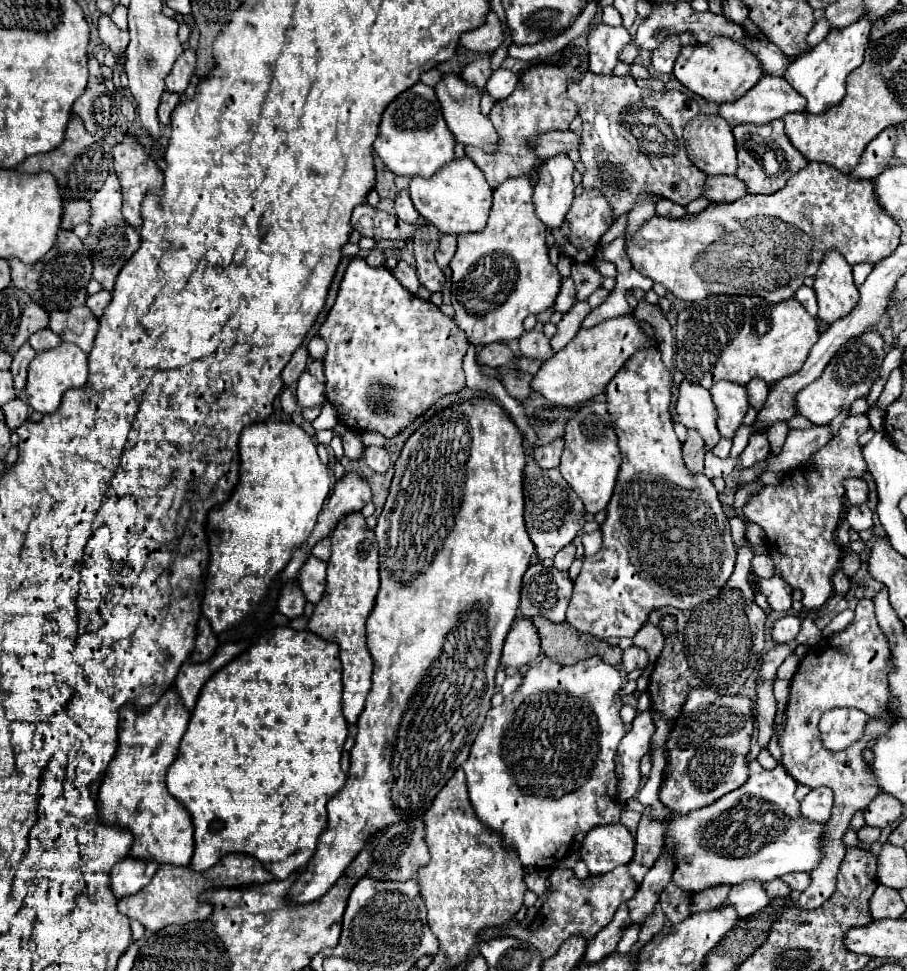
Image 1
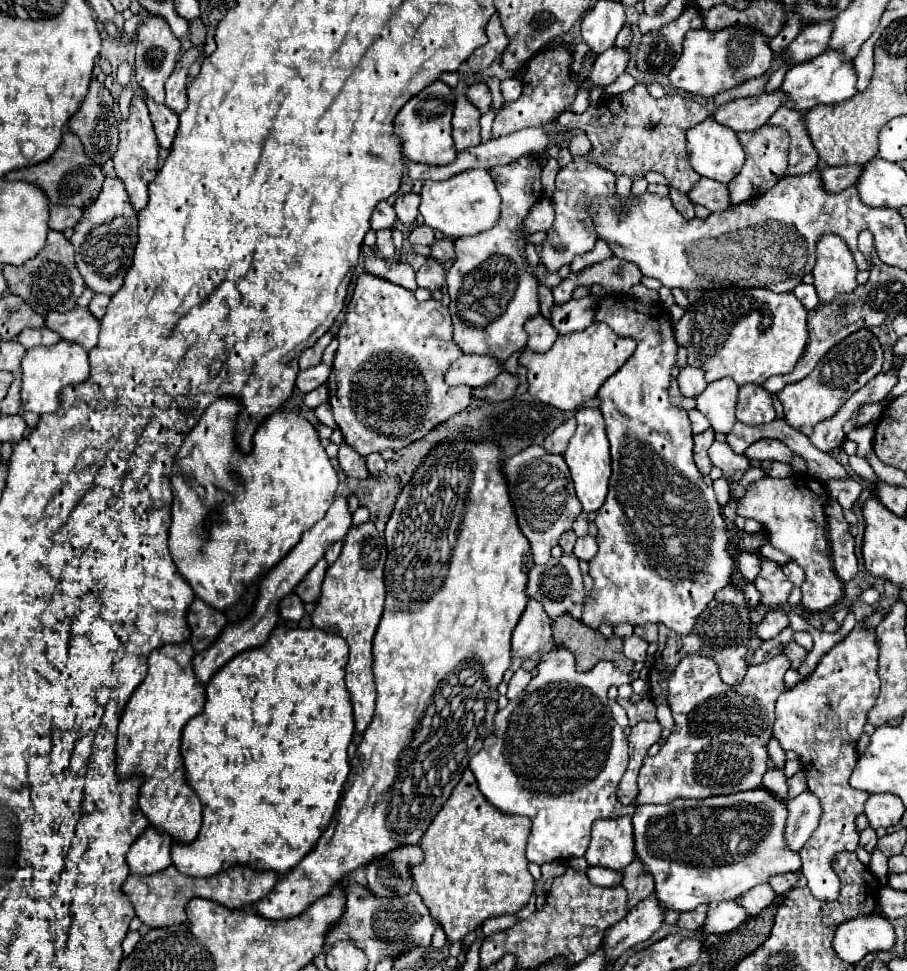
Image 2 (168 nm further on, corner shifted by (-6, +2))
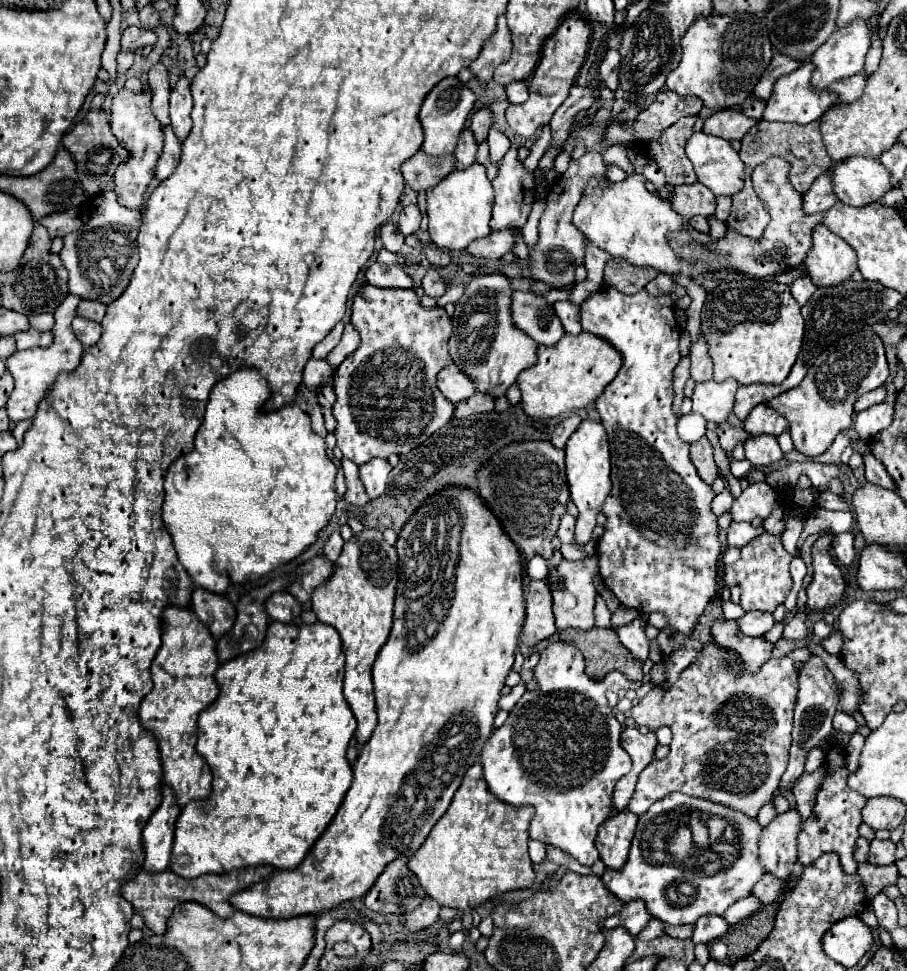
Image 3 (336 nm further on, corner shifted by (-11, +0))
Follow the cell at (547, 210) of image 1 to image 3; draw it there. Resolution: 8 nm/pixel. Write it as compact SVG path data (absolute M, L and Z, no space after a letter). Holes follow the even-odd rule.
M508 229L504 231L492 231L488 237L482 237L480 241L472 241L464 249L464 253L472 257L484 257L484 259L500 259L508 251L512 251L512 233Z

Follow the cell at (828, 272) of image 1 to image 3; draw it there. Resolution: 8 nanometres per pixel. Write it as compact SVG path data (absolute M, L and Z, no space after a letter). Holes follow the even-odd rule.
M816 225L812 233L812 249L804 261L806 273L816 287L838 285L858 269L856 253L826 225Z

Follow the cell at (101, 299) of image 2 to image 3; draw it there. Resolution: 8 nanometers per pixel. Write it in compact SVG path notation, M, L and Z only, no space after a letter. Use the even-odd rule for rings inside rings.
M80 301L76 307L78 317L92 319L96 323L100 323L104 319L104 313L106 313L106 305L102 305L100 301Z

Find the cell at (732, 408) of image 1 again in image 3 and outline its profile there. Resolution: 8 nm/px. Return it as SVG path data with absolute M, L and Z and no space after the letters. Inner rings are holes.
M732 379L726 381L706 381L696 383L692 393L692 413L700 413L706 421L724 423L734 405L734 393L738 383Z

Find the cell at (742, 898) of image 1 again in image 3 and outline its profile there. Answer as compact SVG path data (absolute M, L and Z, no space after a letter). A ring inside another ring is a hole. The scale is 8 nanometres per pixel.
M720 915L700 917L694 925L694 933L690 939L694 943L710 943L716 937L722 937L726 931L728 931L728 923Z

